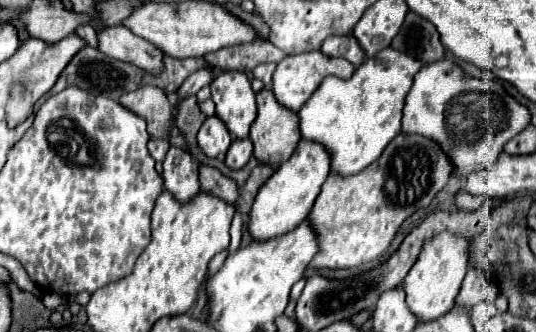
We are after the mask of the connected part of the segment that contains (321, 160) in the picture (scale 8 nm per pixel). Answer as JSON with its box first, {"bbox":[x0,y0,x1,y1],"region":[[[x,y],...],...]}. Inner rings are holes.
{"bbox":[250,141,330,241],"region":[[[300,141],[294,155],[284,161],[258,191],[256,201],[250,209],[250,235],[256,241],[268,241],[270,237],[278,237],[296,229],[310,213],[328,173],[330,155],[322,149],[322,145],[310,145],[310,141]]]}

